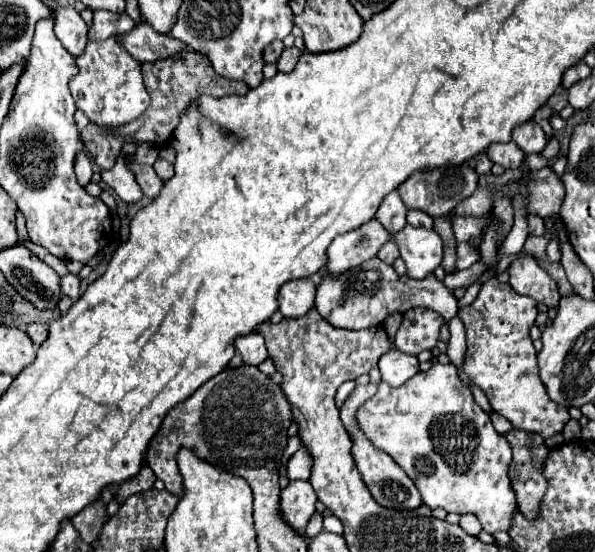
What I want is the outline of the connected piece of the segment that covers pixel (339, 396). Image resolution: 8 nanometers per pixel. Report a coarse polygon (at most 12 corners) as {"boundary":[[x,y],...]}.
{"boundary":[[355,381],[343,383],[335,395],[340,408],[356,386]]}

